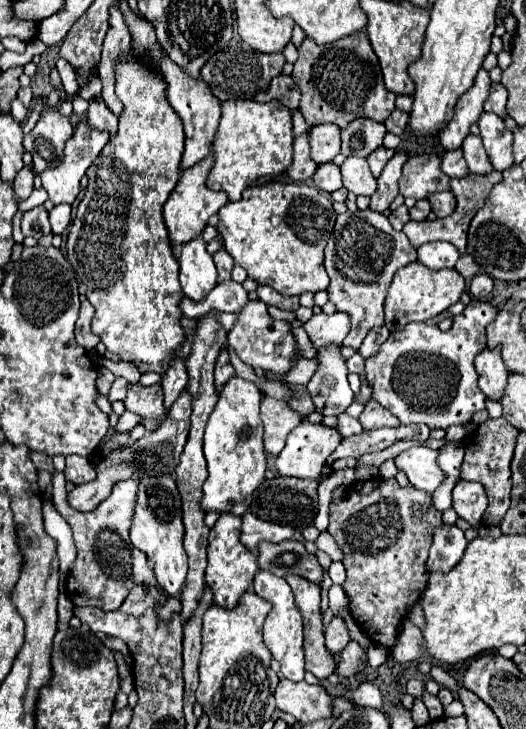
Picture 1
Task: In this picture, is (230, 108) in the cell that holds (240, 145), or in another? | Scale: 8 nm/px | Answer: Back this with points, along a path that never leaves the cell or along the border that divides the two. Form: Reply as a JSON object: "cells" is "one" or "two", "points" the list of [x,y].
{"cells":"one","points":[[236,146]]}

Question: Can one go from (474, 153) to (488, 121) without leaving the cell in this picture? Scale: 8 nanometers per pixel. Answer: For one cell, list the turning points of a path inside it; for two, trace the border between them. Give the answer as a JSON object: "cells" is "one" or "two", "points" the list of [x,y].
{"cells":"two","points":[[480,135],[482,137],[484,150],[486,151],[488,158],[490,159],[490,164],[492,164],[493,171]]}

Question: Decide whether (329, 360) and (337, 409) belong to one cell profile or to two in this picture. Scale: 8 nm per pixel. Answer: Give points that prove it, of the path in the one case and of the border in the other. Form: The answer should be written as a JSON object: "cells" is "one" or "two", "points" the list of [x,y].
{"cells":"one","points":[[342,385]]}

